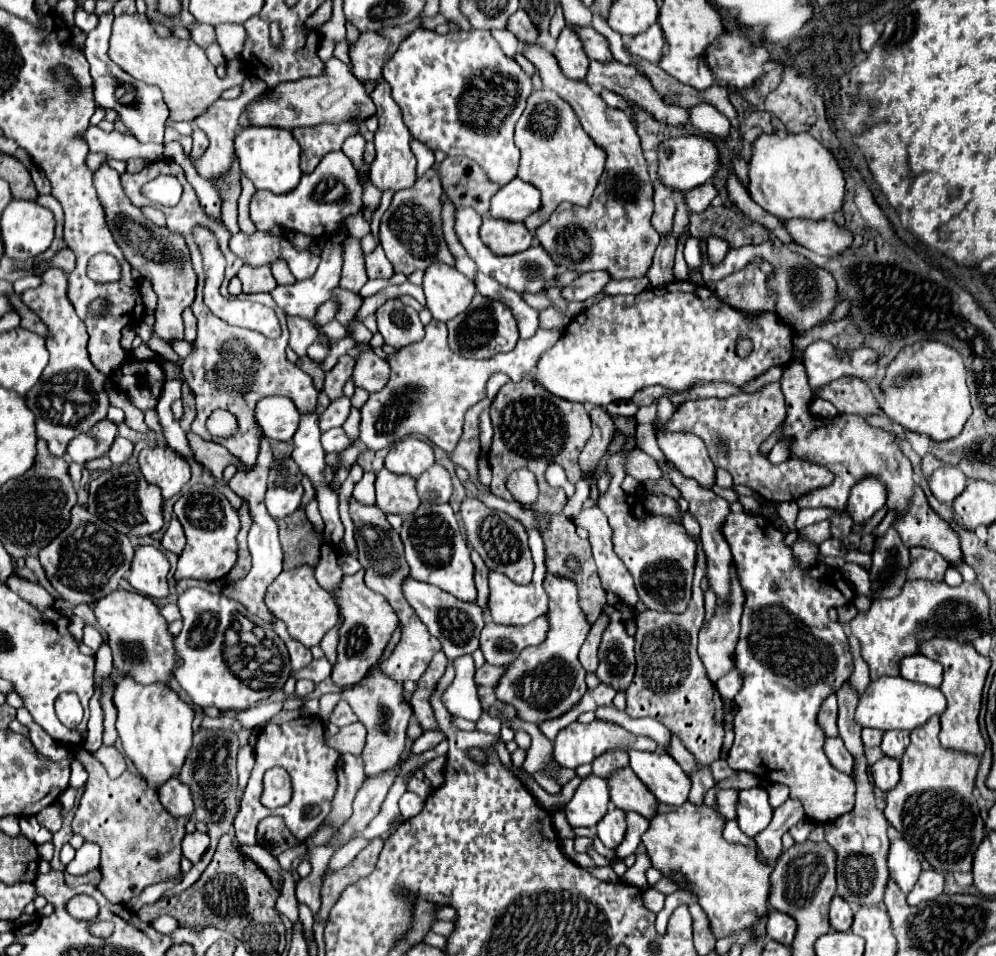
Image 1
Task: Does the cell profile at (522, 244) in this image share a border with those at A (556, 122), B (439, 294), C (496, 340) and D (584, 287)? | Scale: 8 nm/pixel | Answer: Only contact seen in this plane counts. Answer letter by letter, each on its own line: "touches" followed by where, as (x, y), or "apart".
A: touches (527, 228)
B: apart
C: apart
D: apart

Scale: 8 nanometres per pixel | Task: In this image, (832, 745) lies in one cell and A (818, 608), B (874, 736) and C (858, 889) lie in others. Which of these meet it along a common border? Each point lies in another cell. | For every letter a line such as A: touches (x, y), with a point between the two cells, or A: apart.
A: touches (832, 763)
B: apart
C: touches (848, 754)

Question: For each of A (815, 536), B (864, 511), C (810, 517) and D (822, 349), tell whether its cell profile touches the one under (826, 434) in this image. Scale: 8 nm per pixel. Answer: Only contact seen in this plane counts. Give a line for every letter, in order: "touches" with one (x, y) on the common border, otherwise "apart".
A: touches (829, 528)
B: touches (866, 478)
C: touches (822, 507)
D: touches (807, 377)

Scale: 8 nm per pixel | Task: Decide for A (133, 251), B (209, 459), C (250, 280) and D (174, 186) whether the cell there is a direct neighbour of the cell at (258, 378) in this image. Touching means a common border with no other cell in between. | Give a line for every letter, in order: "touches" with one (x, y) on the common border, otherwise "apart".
A: touches (190, 259)
B: touches (221, 445)
C: touches (256, 292)
D: touches (156, 177)

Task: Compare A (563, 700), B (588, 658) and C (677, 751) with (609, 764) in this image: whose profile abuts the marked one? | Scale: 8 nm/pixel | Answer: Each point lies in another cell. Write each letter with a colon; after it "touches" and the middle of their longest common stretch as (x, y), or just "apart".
A: apart
B: apart
C: apart

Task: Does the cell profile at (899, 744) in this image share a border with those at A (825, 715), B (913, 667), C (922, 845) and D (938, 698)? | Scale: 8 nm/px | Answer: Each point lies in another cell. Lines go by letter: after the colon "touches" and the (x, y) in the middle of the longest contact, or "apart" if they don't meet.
A: apart
B: apart
C: touches (907, 745)
D: touches (896, 729)

